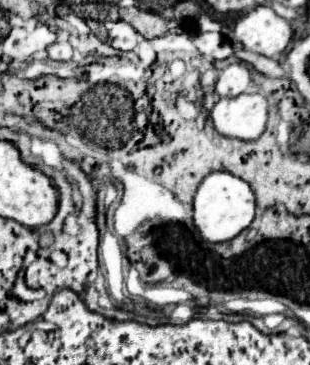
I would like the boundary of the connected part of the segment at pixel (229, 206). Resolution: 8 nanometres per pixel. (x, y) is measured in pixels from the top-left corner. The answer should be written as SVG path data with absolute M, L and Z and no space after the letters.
M215 171L203 179L203 183L197 189L195 201L193 201L193 223L201 237L209 243L225 243L237 237L243 229L247 229L255 217L255 195L251 187L225 171Z

